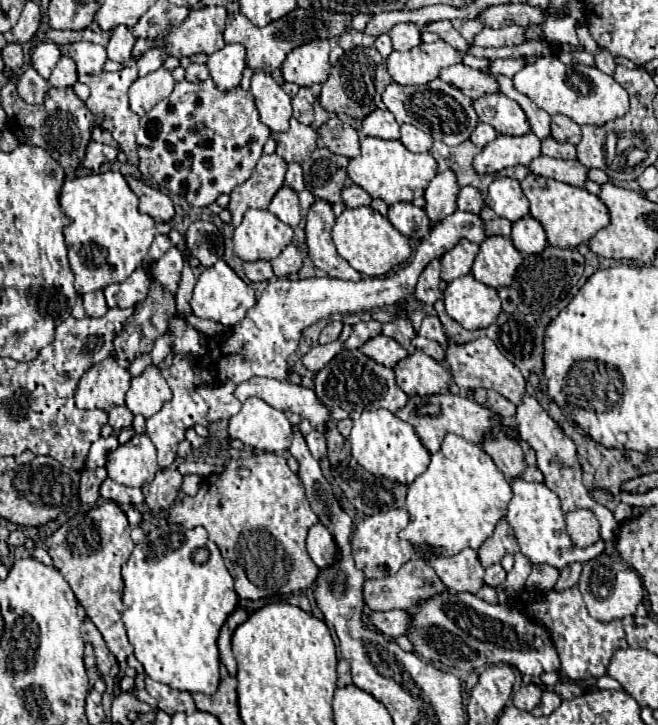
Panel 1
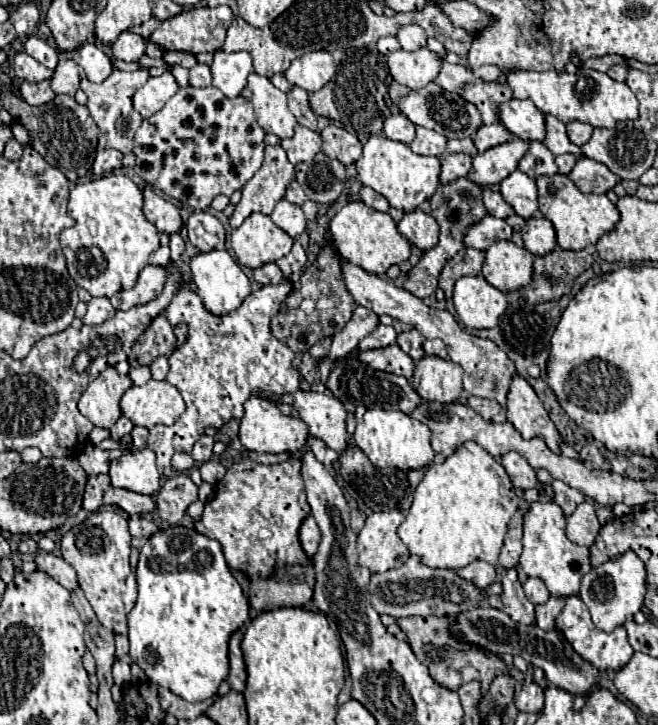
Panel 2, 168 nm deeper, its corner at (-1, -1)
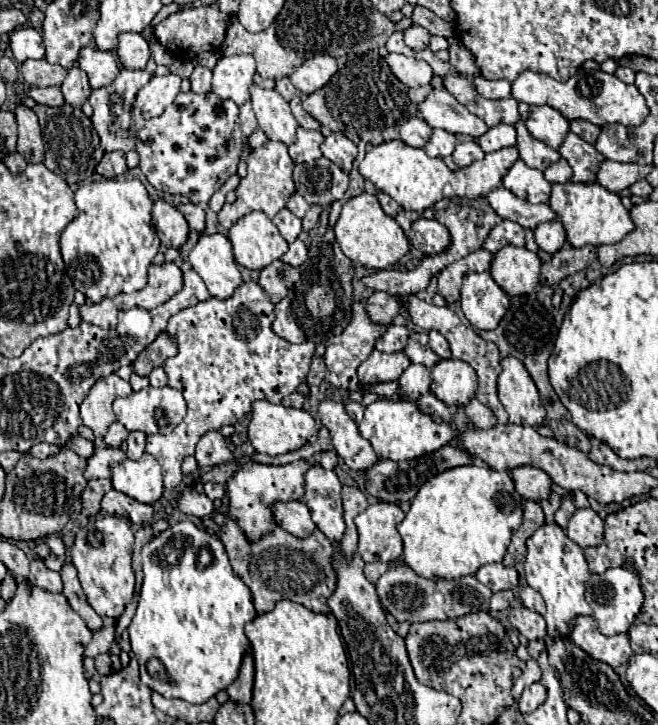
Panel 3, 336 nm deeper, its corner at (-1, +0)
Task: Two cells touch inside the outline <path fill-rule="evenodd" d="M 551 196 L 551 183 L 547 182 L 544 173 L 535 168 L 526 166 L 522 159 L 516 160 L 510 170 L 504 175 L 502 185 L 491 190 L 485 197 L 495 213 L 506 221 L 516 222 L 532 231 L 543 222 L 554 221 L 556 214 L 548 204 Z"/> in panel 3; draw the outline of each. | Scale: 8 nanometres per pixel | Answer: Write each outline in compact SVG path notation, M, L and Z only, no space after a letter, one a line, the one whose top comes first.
M522 159L516 160L510 170L504 175L502 185L503 188L510 190L514 196L521 198L521 200L527 200L531 204L548 203L551 196L551 183L547 182L544 173L541 170L529 168Z
M503 185L494 188L485 197L500 218L516 222L523 226L523 229L530 228L534 231L536 226L542 225L543 222L556 219L556 214L548 203L531 204L514 196L510 190L503 188Z

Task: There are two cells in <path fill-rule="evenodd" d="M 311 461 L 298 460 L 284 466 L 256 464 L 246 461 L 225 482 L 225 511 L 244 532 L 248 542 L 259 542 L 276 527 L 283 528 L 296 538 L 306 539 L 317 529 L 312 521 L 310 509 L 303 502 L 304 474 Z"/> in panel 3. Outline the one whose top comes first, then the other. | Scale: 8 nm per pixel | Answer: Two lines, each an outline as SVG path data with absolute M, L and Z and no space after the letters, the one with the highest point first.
M298 460L284 466L256 464L246 461L239 466L237 472L225 482L226 500L225 511L229 518L233 518L244 532L248 542L259 542L270 534L276 527L272 506L274 503L303 501L305 479L304 474L311 467L311 461Z
M303 501L274 503L272 506L275 522L296 538L306 539L317 529L312 521L310 509Z

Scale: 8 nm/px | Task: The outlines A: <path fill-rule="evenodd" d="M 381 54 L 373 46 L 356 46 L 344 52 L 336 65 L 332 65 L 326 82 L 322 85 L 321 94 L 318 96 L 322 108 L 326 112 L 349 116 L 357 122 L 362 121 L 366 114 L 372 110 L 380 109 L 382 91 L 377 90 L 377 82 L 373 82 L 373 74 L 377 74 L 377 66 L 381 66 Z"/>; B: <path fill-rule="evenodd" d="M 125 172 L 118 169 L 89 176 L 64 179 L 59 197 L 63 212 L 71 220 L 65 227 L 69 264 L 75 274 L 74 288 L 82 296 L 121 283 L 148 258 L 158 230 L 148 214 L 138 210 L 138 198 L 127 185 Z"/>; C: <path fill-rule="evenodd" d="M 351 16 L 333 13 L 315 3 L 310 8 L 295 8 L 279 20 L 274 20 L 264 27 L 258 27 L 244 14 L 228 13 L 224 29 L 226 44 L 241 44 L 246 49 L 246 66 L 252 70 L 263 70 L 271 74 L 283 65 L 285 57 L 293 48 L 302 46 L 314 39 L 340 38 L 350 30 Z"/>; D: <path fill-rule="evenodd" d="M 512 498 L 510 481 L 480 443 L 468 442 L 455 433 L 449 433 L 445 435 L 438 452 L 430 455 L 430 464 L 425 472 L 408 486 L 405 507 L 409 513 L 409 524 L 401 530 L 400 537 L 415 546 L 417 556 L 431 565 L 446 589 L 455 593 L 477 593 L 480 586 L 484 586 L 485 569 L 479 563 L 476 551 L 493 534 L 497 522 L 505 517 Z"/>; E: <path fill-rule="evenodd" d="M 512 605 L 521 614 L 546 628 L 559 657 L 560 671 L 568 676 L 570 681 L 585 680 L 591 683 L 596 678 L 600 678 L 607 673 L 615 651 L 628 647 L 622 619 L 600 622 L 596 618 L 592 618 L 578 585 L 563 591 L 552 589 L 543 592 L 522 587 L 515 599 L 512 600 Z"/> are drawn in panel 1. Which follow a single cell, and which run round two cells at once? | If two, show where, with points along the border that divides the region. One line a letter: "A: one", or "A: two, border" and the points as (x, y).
A: one
B: one
C: one
D: two, border (415, 546), (420, 542), (429, 543), (440, 554), (457, 553), (464, 547), (475, 551)
E: one

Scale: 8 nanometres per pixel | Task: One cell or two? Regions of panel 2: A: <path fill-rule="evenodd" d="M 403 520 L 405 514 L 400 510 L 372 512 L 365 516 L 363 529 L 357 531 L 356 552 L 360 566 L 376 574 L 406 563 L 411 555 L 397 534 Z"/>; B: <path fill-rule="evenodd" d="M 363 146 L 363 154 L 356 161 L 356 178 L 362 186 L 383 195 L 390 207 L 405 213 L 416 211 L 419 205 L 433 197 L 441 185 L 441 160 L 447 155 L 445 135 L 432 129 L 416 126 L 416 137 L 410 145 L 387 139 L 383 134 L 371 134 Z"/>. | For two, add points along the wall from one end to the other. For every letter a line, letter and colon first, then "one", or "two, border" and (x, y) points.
A: one
B: two, border (409, 146), (418, 154), (433, 155), (440, 160)

